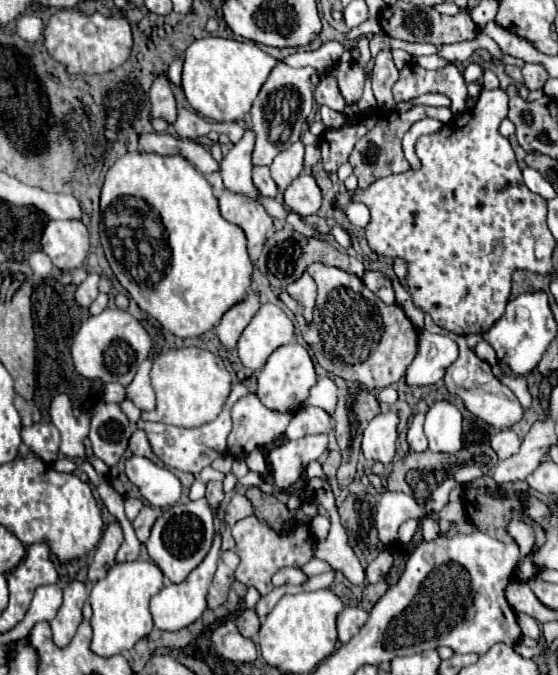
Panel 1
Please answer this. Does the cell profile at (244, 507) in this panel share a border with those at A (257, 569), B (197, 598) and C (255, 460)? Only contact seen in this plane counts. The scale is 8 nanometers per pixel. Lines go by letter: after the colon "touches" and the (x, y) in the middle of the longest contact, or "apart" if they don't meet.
A: touches (232, 528)
B: touches (221, 533)
C: apart

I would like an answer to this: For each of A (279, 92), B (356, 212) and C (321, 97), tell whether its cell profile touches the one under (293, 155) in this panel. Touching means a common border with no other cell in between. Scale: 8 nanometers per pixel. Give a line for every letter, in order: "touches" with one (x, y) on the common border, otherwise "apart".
A: touches (282, 150)
B: apart
C: apart

